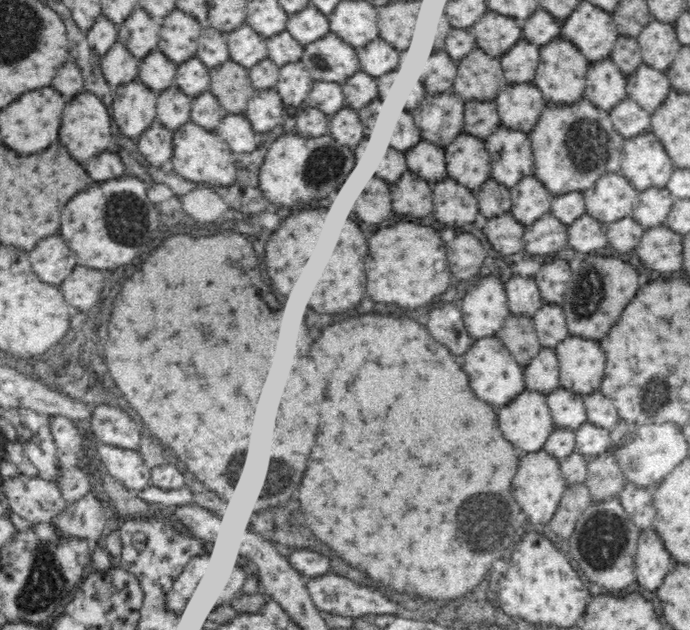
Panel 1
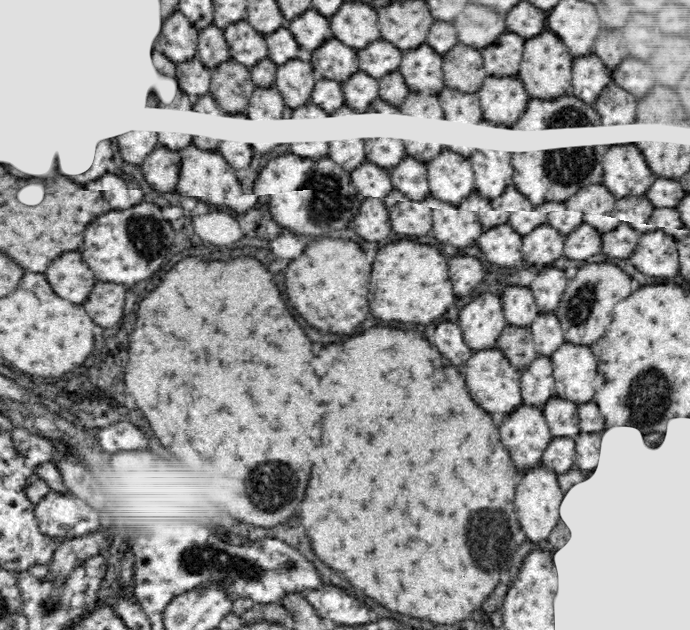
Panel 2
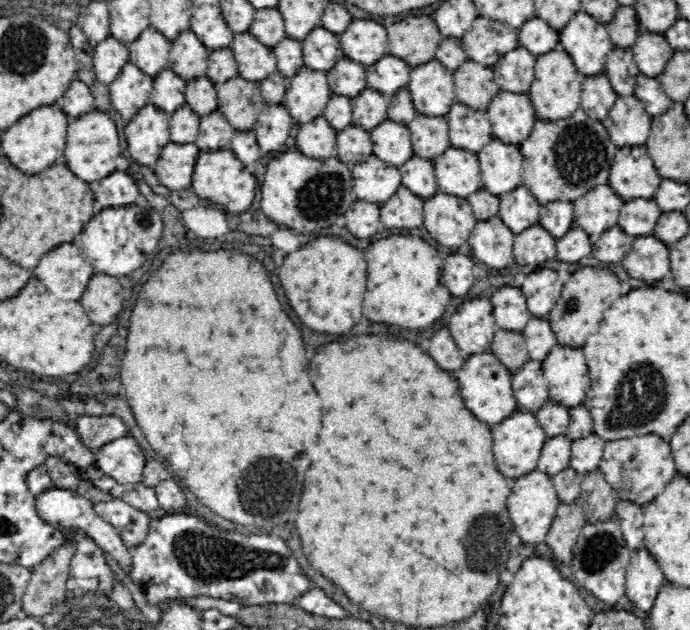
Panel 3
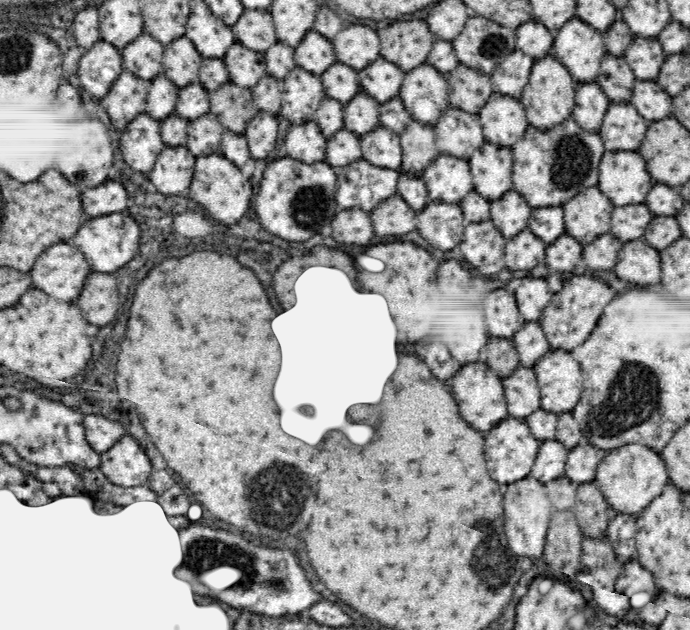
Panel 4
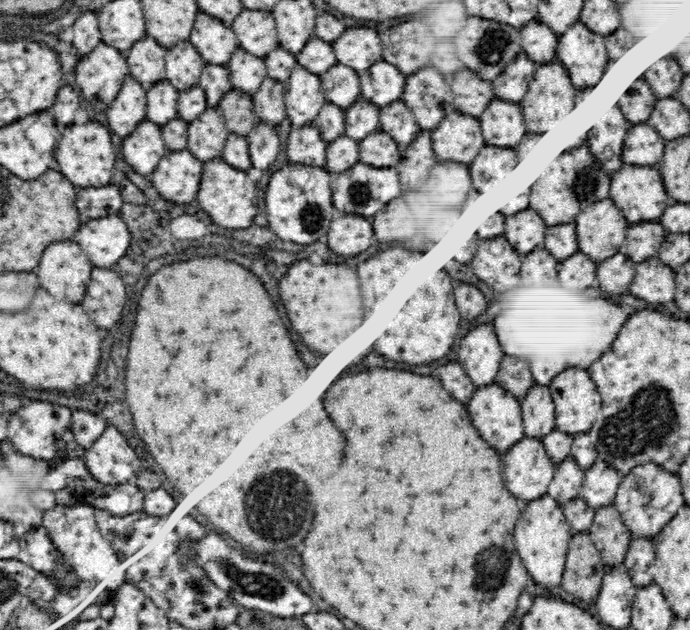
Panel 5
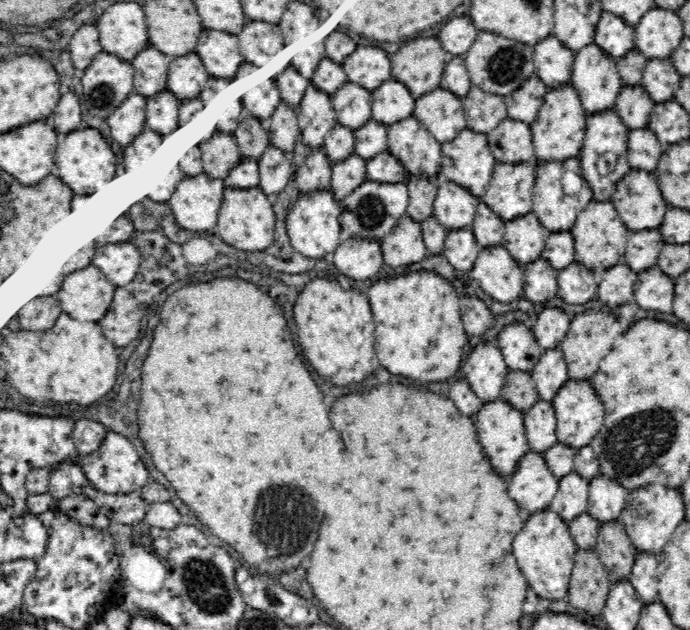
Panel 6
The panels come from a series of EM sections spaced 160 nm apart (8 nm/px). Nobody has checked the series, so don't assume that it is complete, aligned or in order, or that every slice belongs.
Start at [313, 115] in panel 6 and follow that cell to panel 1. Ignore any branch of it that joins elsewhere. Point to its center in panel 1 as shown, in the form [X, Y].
[295, 82]

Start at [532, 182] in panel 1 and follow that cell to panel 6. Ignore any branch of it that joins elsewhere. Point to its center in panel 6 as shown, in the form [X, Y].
[525, 239]

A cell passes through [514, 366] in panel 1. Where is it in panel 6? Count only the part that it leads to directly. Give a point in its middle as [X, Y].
[502, 431]

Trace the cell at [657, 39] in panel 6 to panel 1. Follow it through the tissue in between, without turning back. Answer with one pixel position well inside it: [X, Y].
[666, 3]

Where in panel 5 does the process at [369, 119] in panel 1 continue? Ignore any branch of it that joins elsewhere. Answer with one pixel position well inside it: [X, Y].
[378, 151]

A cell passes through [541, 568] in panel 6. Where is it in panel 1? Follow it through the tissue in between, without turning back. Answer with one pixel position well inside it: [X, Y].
[539, 486]

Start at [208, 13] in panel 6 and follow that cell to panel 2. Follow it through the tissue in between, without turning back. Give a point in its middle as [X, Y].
[230, 3]

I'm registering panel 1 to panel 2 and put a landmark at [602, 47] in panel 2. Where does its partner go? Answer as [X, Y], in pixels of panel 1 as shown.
[621, 62]

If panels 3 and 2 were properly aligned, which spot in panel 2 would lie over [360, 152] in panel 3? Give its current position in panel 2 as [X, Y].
[352, 164]

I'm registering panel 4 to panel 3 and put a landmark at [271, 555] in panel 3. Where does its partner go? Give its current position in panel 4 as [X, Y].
[279, 558]

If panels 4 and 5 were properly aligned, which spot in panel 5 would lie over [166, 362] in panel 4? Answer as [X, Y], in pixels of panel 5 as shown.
[169, 360]

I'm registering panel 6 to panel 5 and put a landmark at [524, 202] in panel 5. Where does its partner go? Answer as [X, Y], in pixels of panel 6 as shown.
[522, 201]

